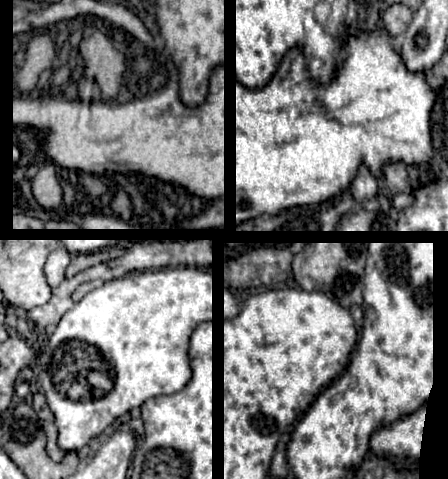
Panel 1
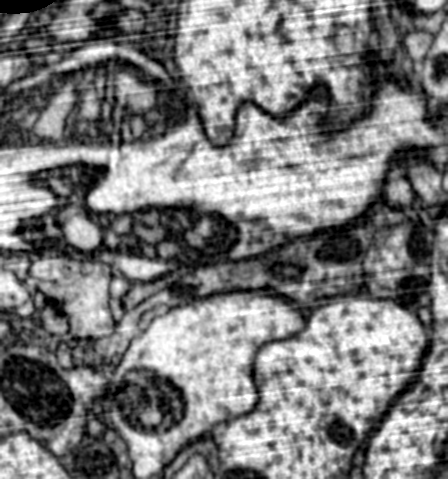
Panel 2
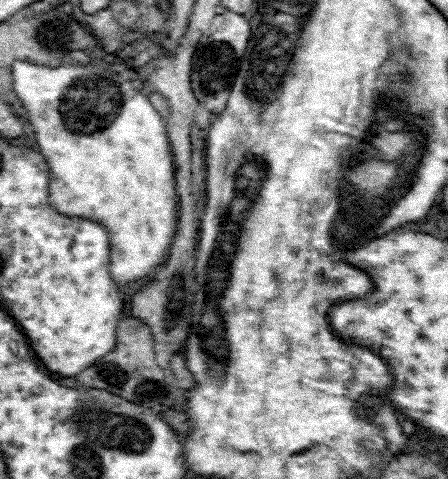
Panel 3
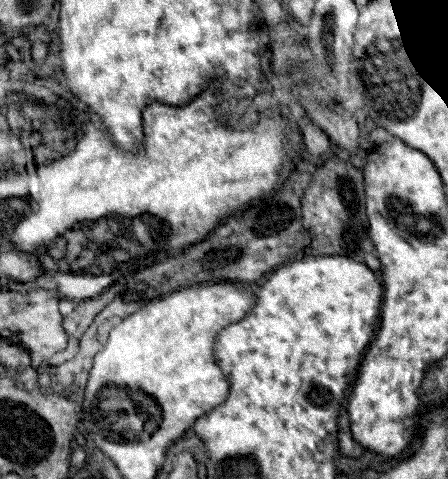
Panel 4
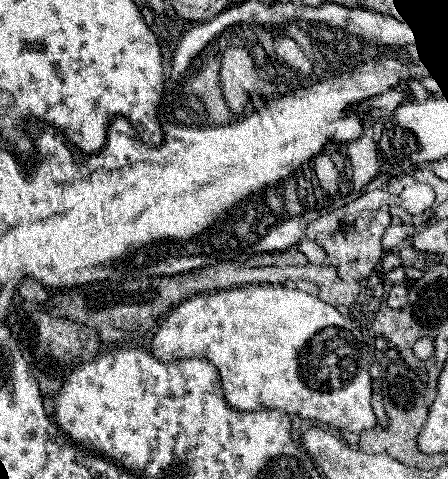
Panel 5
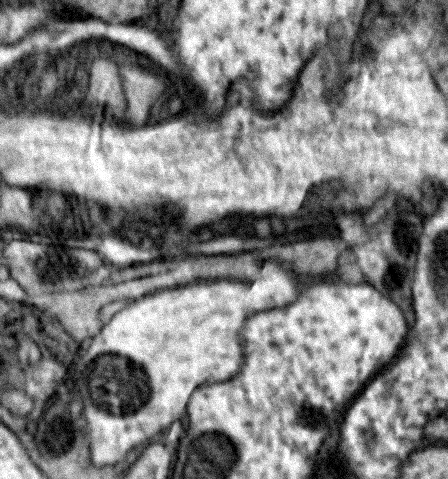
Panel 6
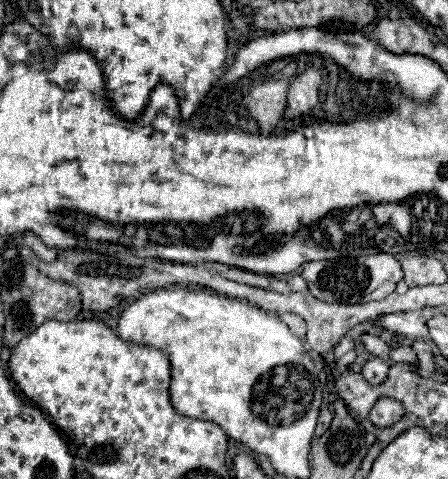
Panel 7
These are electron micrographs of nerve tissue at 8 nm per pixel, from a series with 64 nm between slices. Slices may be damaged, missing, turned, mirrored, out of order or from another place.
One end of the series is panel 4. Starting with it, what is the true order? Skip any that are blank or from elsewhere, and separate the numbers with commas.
4, 2, 1, 5, 6, 7, 3

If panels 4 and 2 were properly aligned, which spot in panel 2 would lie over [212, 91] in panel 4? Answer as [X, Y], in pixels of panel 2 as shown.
[309, 110]

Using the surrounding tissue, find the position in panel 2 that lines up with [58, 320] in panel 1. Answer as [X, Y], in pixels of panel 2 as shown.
[126, 350]

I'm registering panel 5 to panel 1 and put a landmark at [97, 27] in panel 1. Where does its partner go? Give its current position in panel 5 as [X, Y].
[226, 43]

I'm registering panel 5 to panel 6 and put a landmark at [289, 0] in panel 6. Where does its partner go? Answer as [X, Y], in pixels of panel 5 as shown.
[37, 53]

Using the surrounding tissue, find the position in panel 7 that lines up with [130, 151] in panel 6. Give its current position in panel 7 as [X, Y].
[275, 162]

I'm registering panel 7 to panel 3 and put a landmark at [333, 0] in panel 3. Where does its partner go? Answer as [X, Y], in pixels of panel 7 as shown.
[433, 179]

